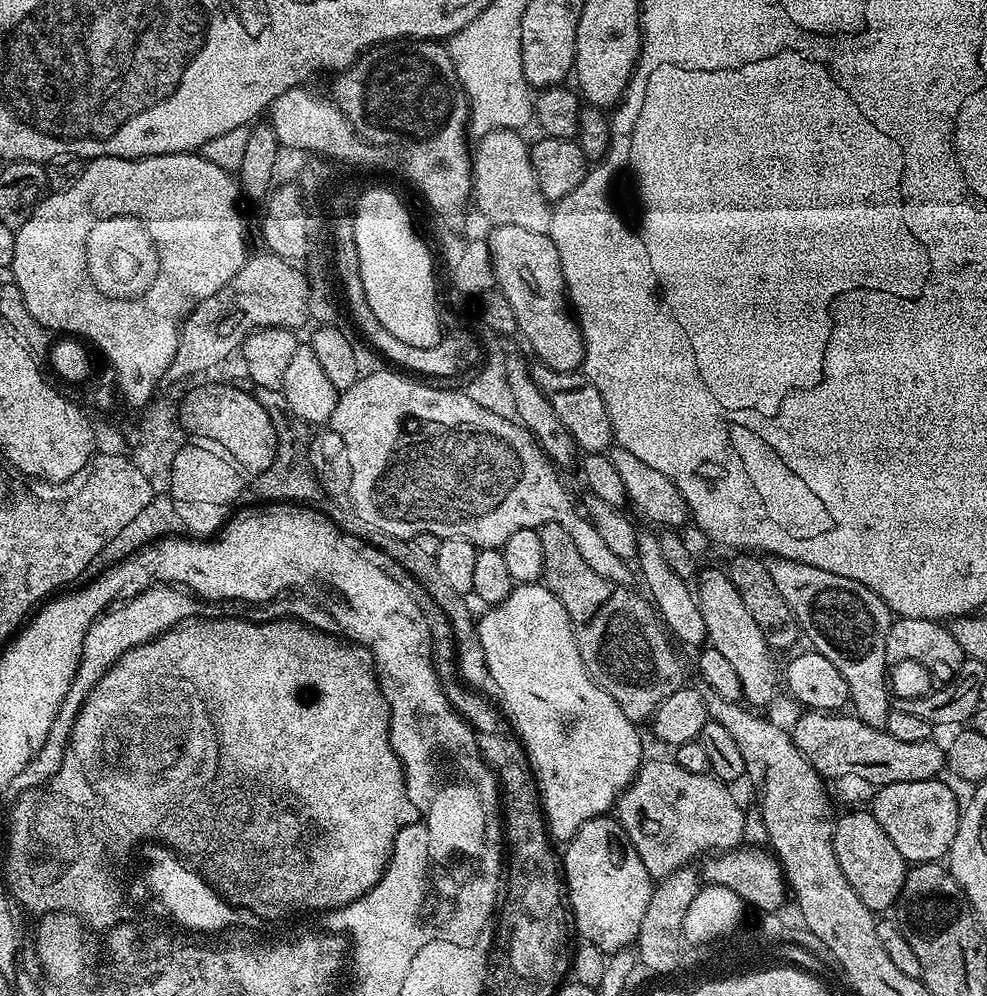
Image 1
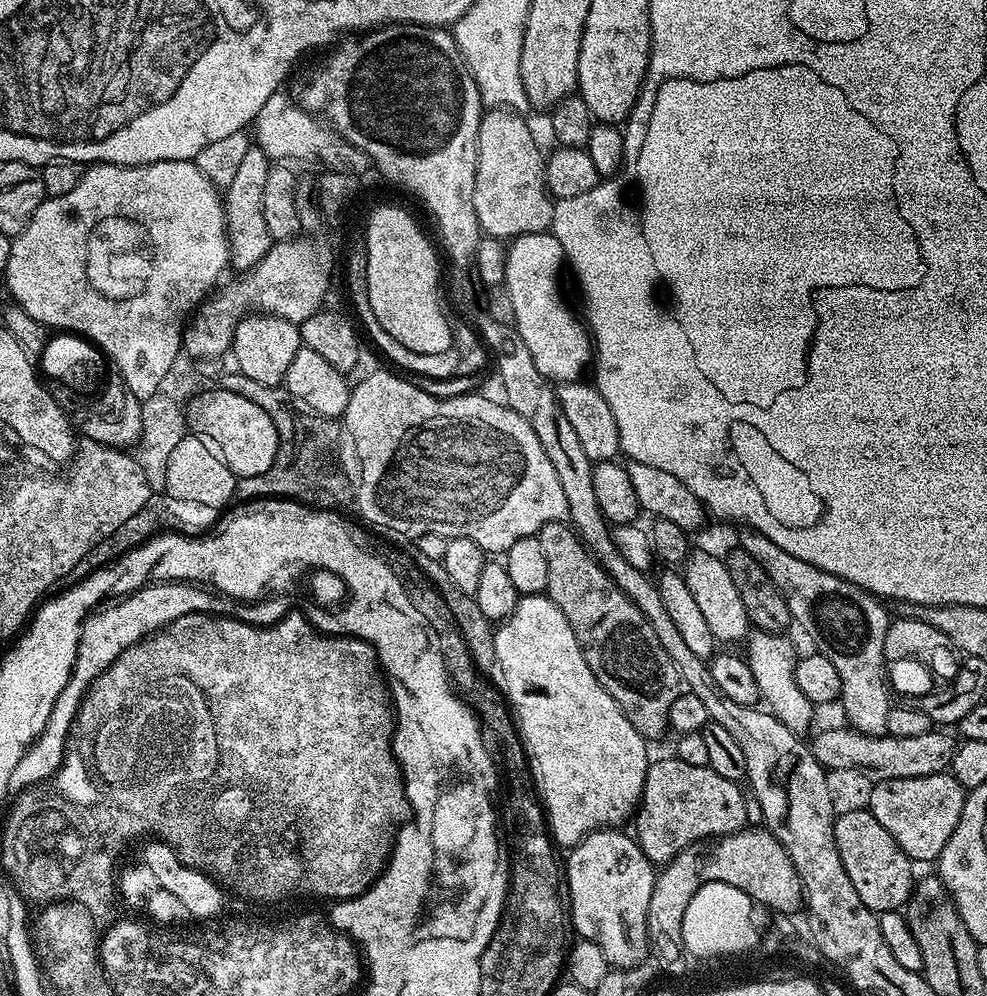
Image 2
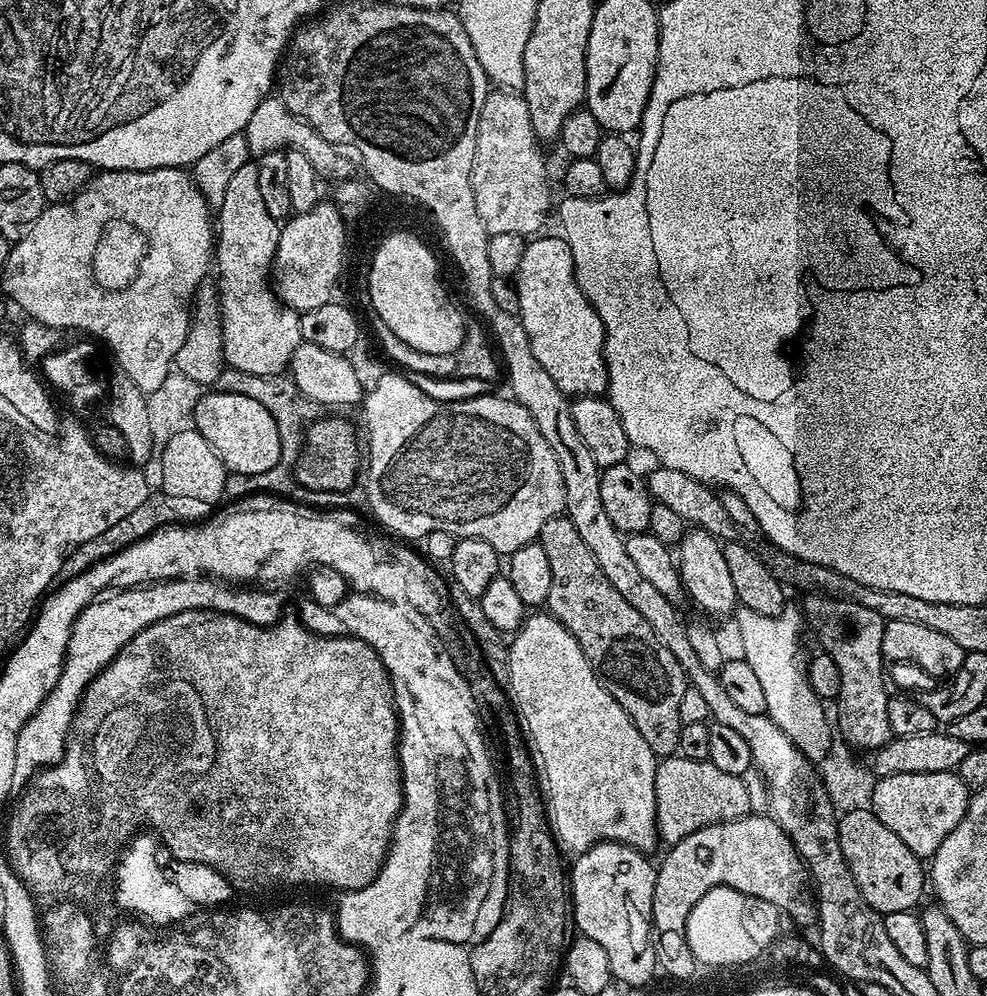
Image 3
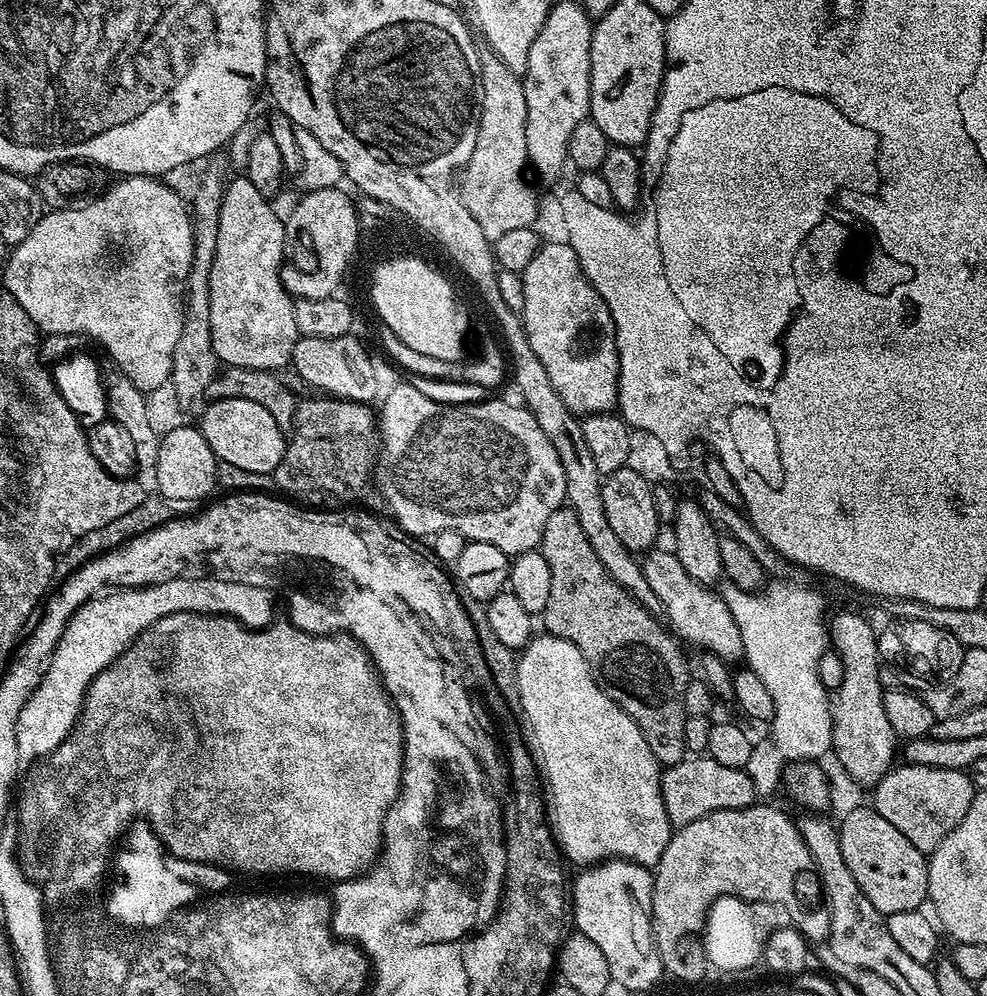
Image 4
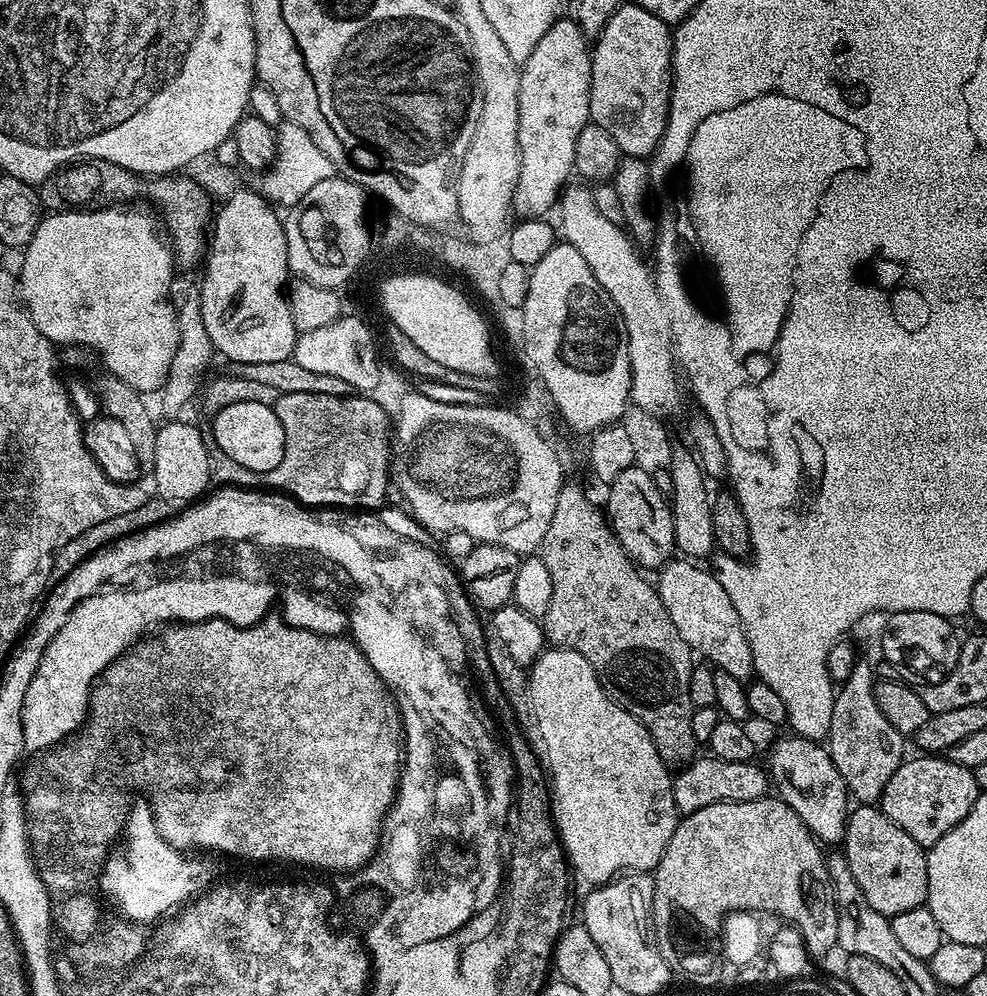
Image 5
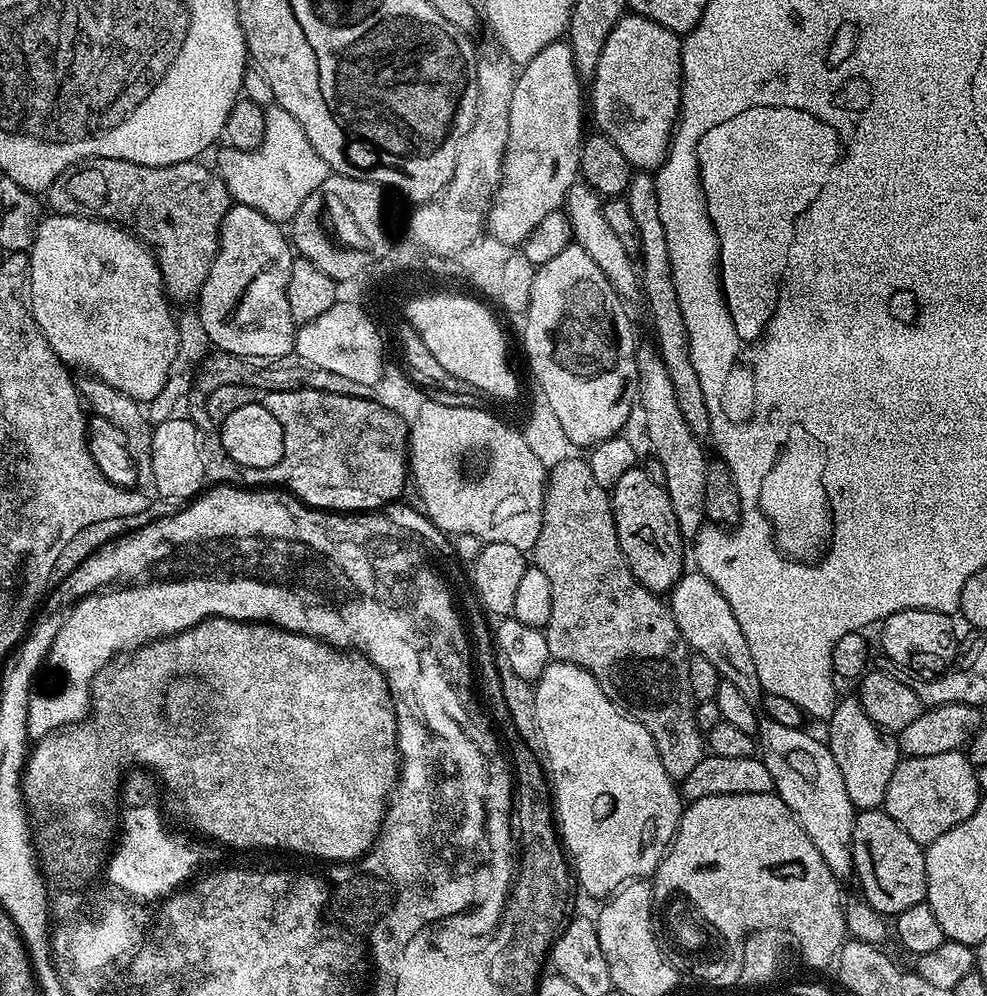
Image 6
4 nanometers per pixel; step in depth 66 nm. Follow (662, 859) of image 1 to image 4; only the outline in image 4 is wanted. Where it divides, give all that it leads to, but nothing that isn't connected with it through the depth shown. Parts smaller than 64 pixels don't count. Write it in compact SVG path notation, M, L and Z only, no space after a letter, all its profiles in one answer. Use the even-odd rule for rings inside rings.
M692 754L682 762L667 765L660 774L660 789L668 821L676 828L718 810L749 808L758 800L754 782L745 769L721 766L707 754Z

